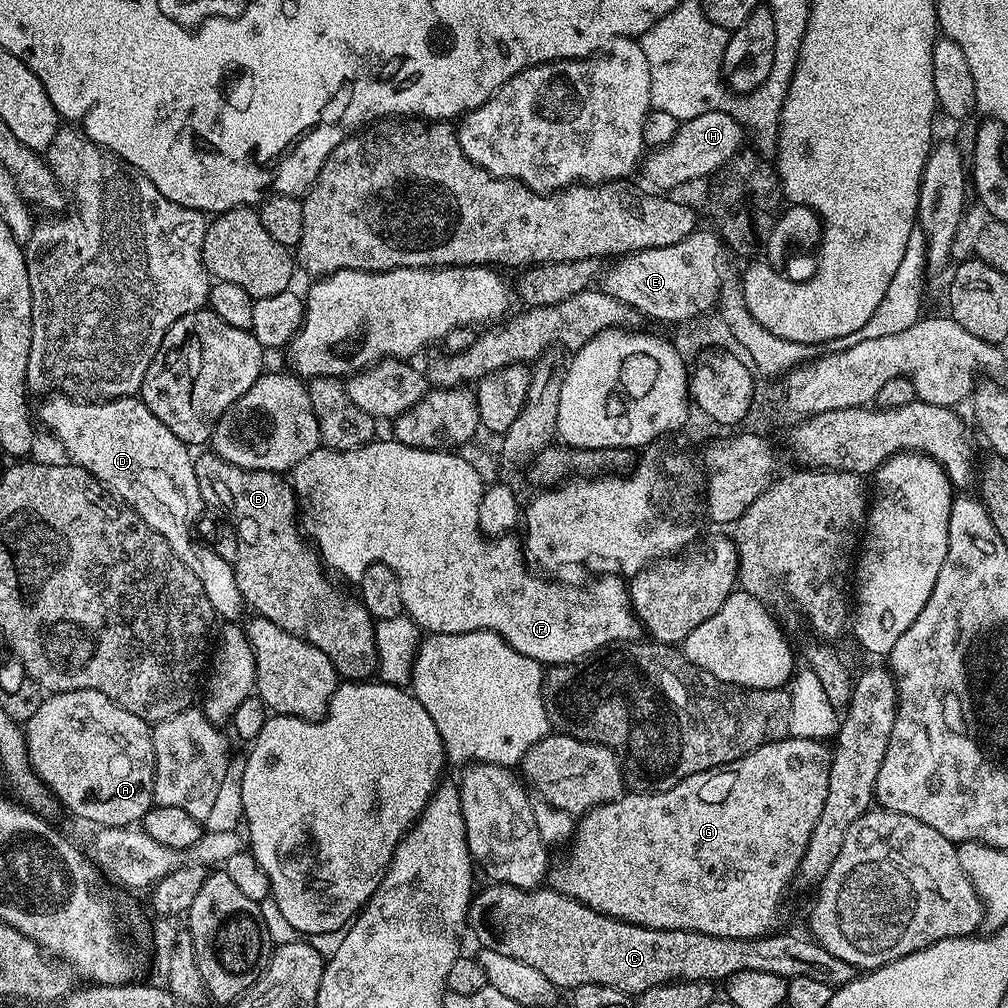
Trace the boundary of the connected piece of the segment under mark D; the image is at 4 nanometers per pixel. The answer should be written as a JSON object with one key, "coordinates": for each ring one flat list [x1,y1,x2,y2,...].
{"coordinates":[[48,394,43,397,44,400,40,404,40,416,38,412,38,420,44,424,48,424,48,428,54,435,60,439,60,444,69,452,71,463,78,464,80,467,87,470,87,472,94,478,98,478,100,483,116,497,117,500,123,500,124,503,131,506,132,509,138,513,142,518,142,522,146,522,146,526,150,526,158,534,162,534,162,538,166,538,166,542,170,546,170,550,174,550,174,554,188,567,194,574,194,578,198,578,198,582,202,582,202,590,206,590,206,598,210,601,213,613,217,617,221,616,221,621,224,622,236,622,241,618,240,615,246,612,246,605,242,598,242,590,238,590,238,582,236,581,236,570,233,561,226,558,218,558,218,554,214,554,214,550,208,547,207,543,203,539,198,538,197,533,194,531,194,524,192,528,192,520,199,521,201,519,200,511,206,508,202,494,198,490,198,478,194,474,194,456,191,452,189,445,185,444,183,440,180,440,168,429,162,422,158,422,158,418,154,418,154,414,151,410,145,406,144,401,136,396,118,396,114,400,101,400,99,402,85,402,80,398,73,398,70,396,61,396,59,394]]}

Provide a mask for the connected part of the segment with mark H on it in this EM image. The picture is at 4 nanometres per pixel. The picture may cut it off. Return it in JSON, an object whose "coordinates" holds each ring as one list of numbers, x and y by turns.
{"coordinates":[[710,110,706,114,698,114,698,118,683,121,678,134,666,142,666,146,653,148,643,157,642,172,644,168,645,178,656,190,672,190,668,188,680,188,691,180,700,180,708,175,711,177,745,147,744,134,746,128,728,110]]}

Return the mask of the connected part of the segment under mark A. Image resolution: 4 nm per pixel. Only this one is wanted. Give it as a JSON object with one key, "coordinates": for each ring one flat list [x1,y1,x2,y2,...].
{"coordinates":[[70,690,45,695,34,718,26,721,22,731,32,771,53,797,59,803,61,800,74,815,100,828,127,828,139,825,154,807,152,783,156,767,152,728,149,721,138,718,138,714,130,714,130,710,118,706,106,698,106,694,98,690]]}

